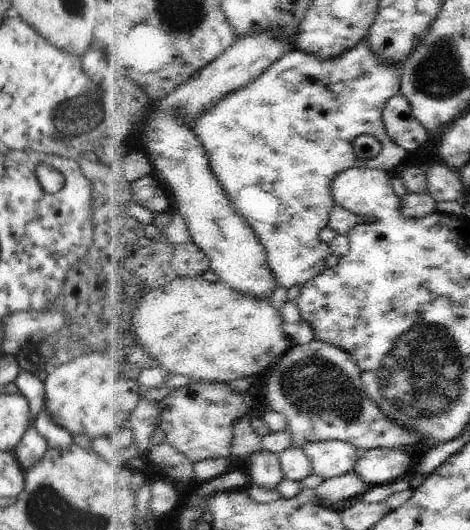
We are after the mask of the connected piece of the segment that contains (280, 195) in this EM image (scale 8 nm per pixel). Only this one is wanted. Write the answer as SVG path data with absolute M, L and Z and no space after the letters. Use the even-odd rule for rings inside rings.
M364 39L358 47L354 47L352 51L348 51L346 55L342 57L336 57L336 59L320 59L316 55L310 55L308 51L295 51L289 52L280 61L274 63L266 73L260 76L258 81L254 81L252 85L228 95L222 103L214 105L212 109L208 109L198 121L196 121L196 133L204 143L206 151L210 153L210 161L212 161L212 171L218 175L218 179L222 181L222 185L229 191L230 199L234 203L234 209L238 211L238 215L243 215L250 225L256 230L259 238L266 245L270 263L272 269L276 272L279 279L279 285L286 289L292 289L294 286L306 287L312 279L316 279L318 275L322 275L324 271L328 271L328 265L326 261L333 254L331 244L326 243L320 239L320 233L330 225L330 213L332 209L336 207L334 182L336 177L349 169L354 168L378 168L388 173L397 174L400 170L409 163L409 149L398 145L396 141L390 137L388 130L386 129L386 123L384 114L388 105L388 102L402 90L402 79L404 75L404 66L400 65L396 69L396 65L388 63L388 61L382 61L376 51L372 49L369 39ZM371 134L375 135L382 143L382 151L374 158L368 160L362 160L358 158L356 153L356 147L354 147L354 141L360 137L360 135Z

